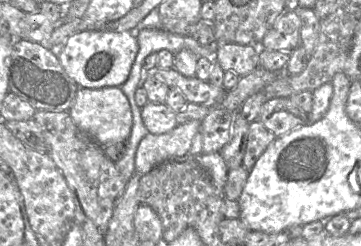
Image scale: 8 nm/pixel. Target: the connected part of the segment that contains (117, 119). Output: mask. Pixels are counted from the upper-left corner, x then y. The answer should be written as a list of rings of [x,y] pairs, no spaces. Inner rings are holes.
[[[79,87],[69,114],[78,127],[101,146],[128,139],[130,136],[133,124],[131,106],[120,87]]]

